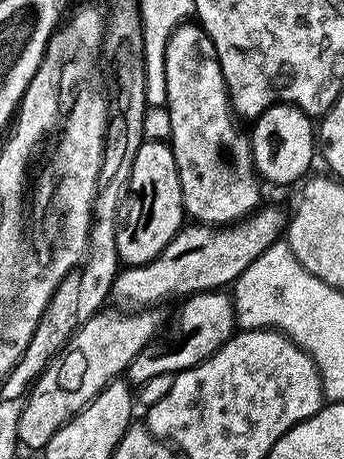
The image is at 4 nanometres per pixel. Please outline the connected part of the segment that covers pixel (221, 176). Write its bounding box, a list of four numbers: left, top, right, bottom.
[166,24,263,228]

